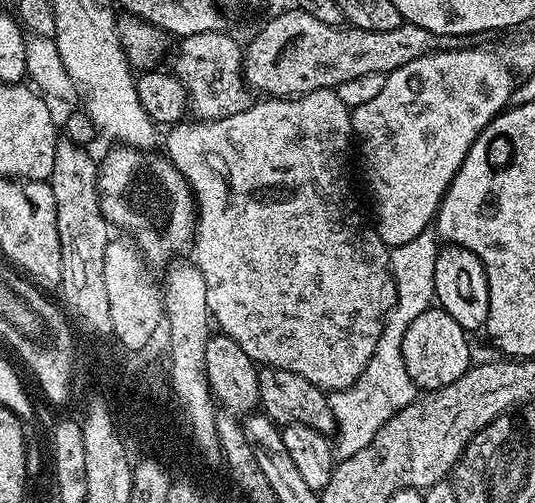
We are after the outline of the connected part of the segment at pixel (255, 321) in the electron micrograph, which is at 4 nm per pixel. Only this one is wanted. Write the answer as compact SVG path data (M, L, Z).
M331 89L311 91L301 97L261 99L247 111L239 111L239 115L227 115L214 121L186 119L166 133L169 134L163 137L164 152L193 189L197 227L193 230L191 253L194 253L192 256L203 275L203 283L207 283L207 307L216 328L218 325L224 336L235 339L235 343L239 343L258 366L295 371L295 375L311 379L311 383L326 391L353 385L379 343L388 315L397 303L397 288L391 272L390 246L379 239L370 218L361 214L361 205L353 194L353 181L349 178L349 141L351 145L354 140L353 115L343 99Z

